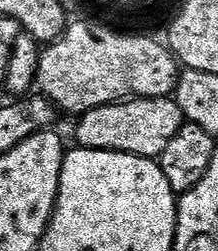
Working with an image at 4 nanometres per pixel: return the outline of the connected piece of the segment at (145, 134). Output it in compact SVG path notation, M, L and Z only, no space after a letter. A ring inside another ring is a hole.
M140 97L91 109L82 114L78 121L79 126L75 129L75 137L79 140L76 141L78 148L157 159L161 151L169 147L169 139L177 135L185 118L181 107L171 97Z

